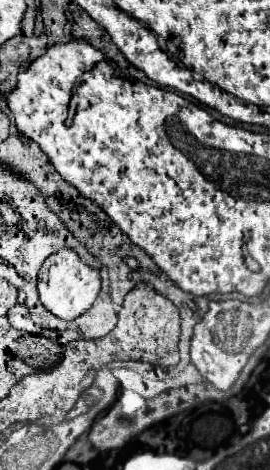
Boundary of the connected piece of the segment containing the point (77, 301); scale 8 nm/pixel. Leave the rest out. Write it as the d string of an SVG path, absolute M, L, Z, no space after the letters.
M61 248L59 252L51 254L39 270L39 298L51 314L63 320L75 320L85 310L89 310L91 304L97 300L99 292L101 292L99 272L85 264L79 258L79 254L71 248Z

